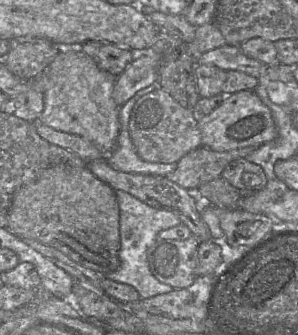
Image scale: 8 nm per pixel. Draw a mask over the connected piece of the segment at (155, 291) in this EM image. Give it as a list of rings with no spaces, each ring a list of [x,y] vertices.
[[[116,190],[115,193],[120,215],[120,267],[104,277],[131,285],[142,299],[172,291],[173,288],[170,285],[160,282],[151,273],[148,265],[148,249],[155,243],[160,231],[179,225],[180,218],[171,211],[153,208],[128,192]]]

